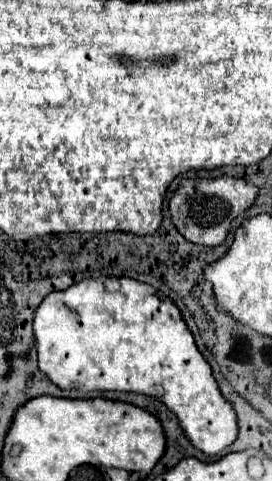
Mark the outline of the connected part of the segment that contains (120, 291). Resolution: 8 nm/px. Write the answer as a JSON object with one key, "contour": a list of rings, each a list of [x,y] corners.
{"contour":[[[87,278],[63,292],[47,296],[33,320],[39,370],[63,390],[117,390],[155,396],[155,386],[163,386],[163,402],[179,418],[179,424],[195,448],[215,456],[237,440],[237,416],[229,400],[221,394],[211,366],[197,350],[179,308],[153,286],[133,278]]]}

